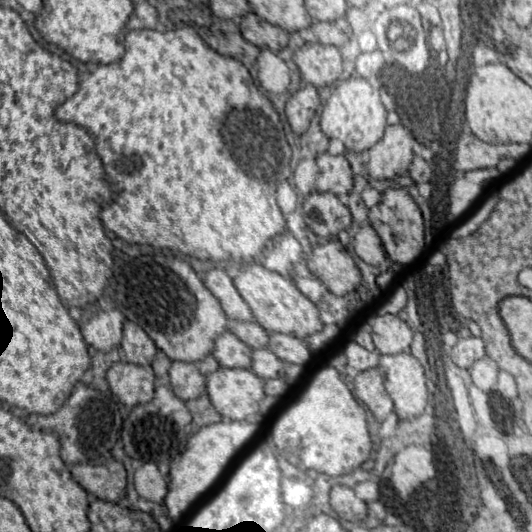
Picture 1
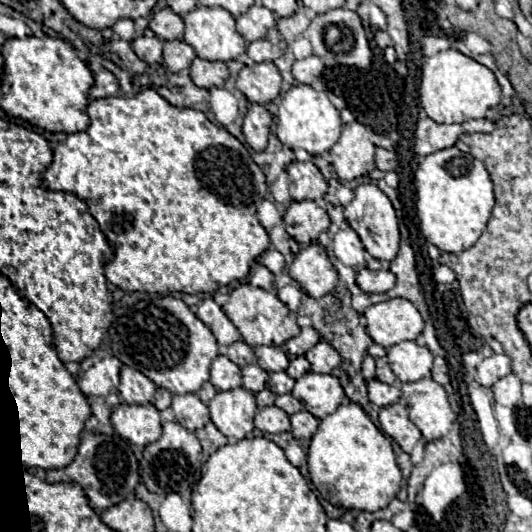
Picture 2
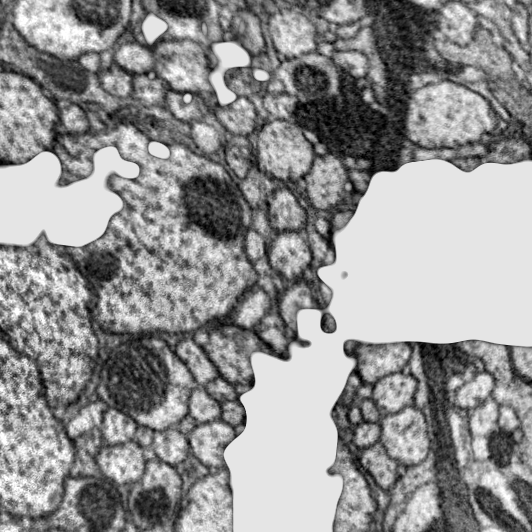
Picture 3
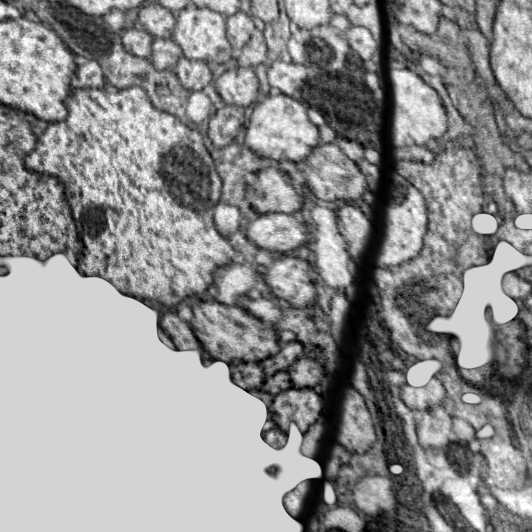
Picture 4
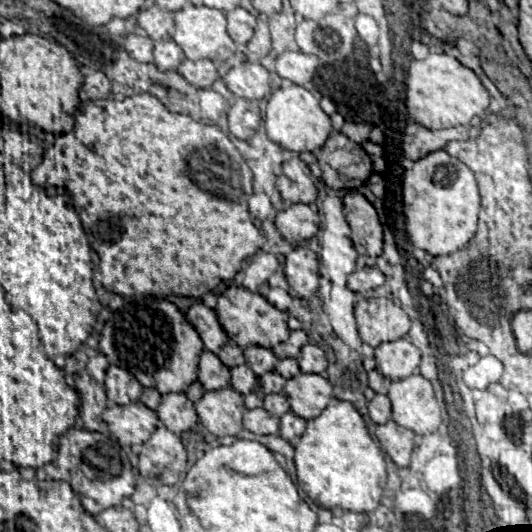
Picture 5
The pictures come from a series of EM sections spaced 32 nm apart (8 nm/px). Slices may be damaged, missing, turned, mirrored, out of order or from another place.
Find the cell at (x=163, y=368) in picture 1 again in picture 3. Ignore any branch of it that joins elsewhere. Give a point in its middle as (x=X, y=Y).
(x=145, y=436)

